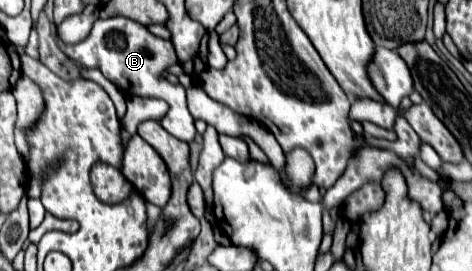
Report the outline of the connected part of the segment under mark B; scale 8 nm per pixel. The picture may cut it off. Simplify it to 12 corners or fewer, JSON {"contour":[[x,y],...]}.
{"contour":[[128,18],[94,22],[64,54],[122,92],[168,102],[160,124],[192,142],[194,118],[168,40]]}

